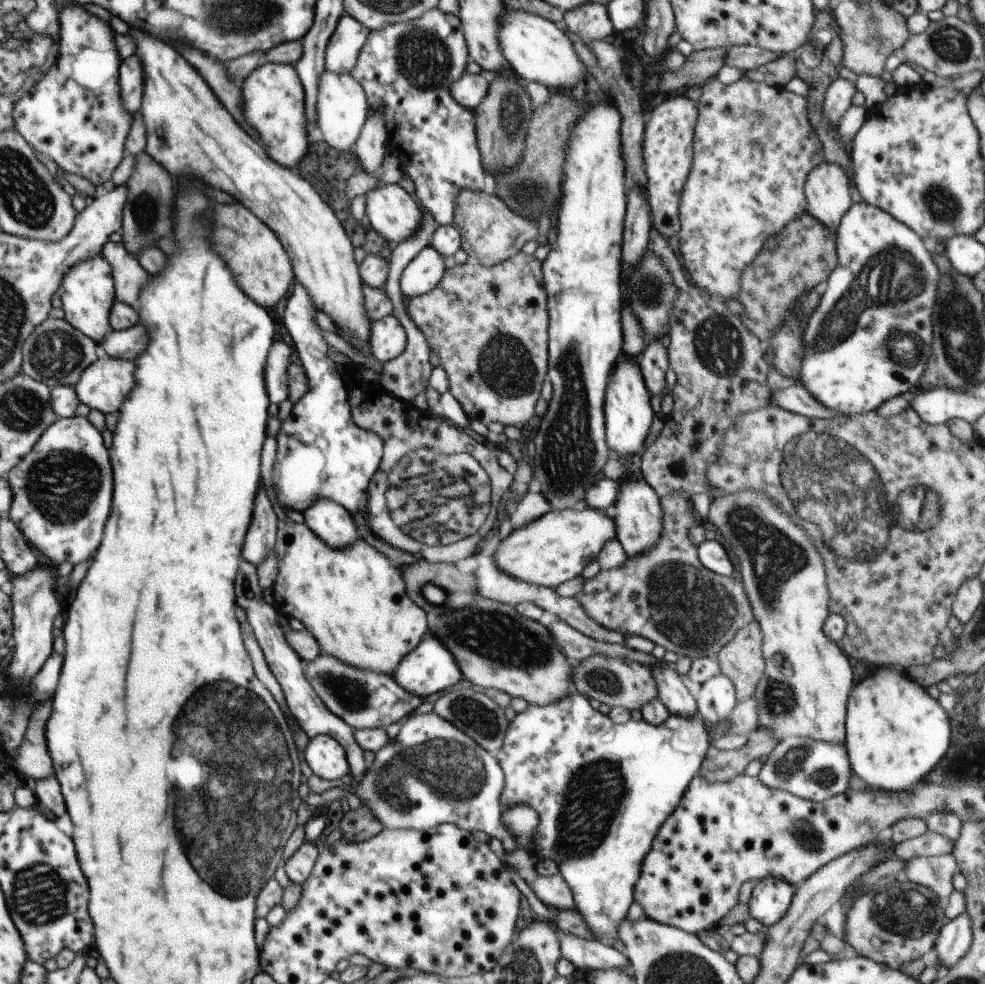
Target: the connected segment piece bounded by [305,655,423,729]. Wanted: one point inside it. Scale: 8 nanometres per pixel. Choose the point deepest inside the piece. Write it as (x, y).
(364, 699)

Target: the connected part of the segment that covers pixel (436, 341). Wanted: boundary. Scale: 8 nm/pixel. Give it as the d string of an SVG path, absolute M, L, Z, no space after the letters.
M520 251L516 256L512 256L506 262L499 262L494 266L484 266L478 264L476 260L468 260L466 263L447 267L442 280L430 292L415 296L410 299L408 304L408 316L413 324L420 328L428 342L429 350L435 352L440 358L440 365L446 371L449 380L449 391L458 399L458 402L463 406L464 412L471 419L479 419L482 424L488 425L492 422L500 422L505 426L516 426L524 429L528 420L534 416L535 407L540 398L540 388L542 388L542 380L544 376L547 378L548 370L548 310L546 304L548 296L544 290L542 274L542 265L535 255Z

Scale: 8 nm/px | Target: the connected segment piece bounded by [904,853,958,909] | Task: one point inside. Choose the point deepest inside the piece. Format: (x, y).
(937, 873)

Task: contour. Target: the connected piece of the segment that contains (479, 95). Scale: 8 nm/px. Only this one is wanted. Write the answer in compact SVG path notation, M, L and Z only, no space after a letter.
M466 72L460 80L450 84L450 94L458 104L474 110L486 98L489 78L490 76L486 73L479 75Z

